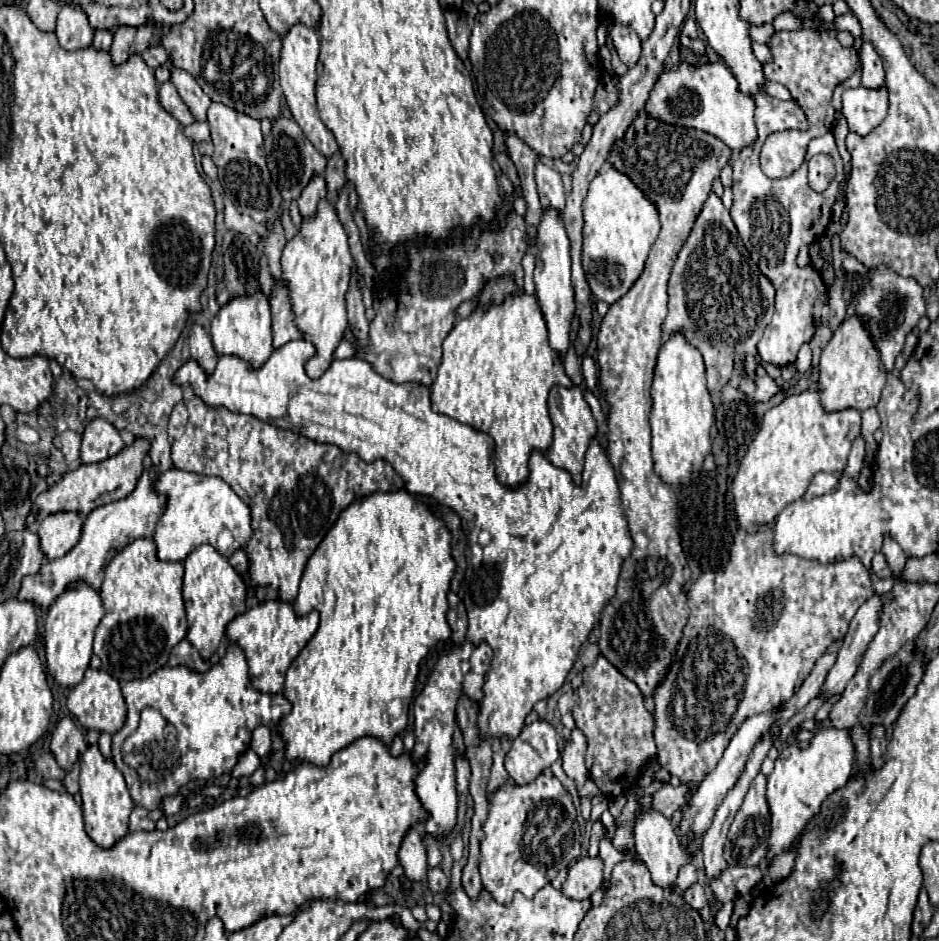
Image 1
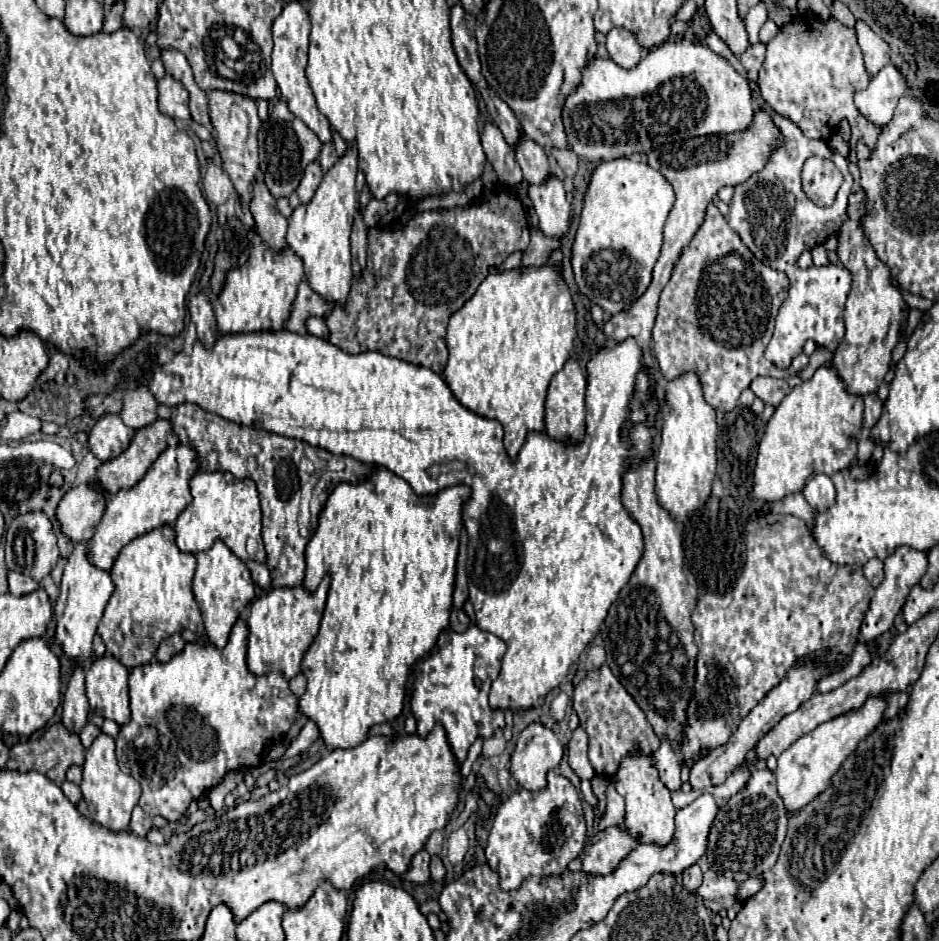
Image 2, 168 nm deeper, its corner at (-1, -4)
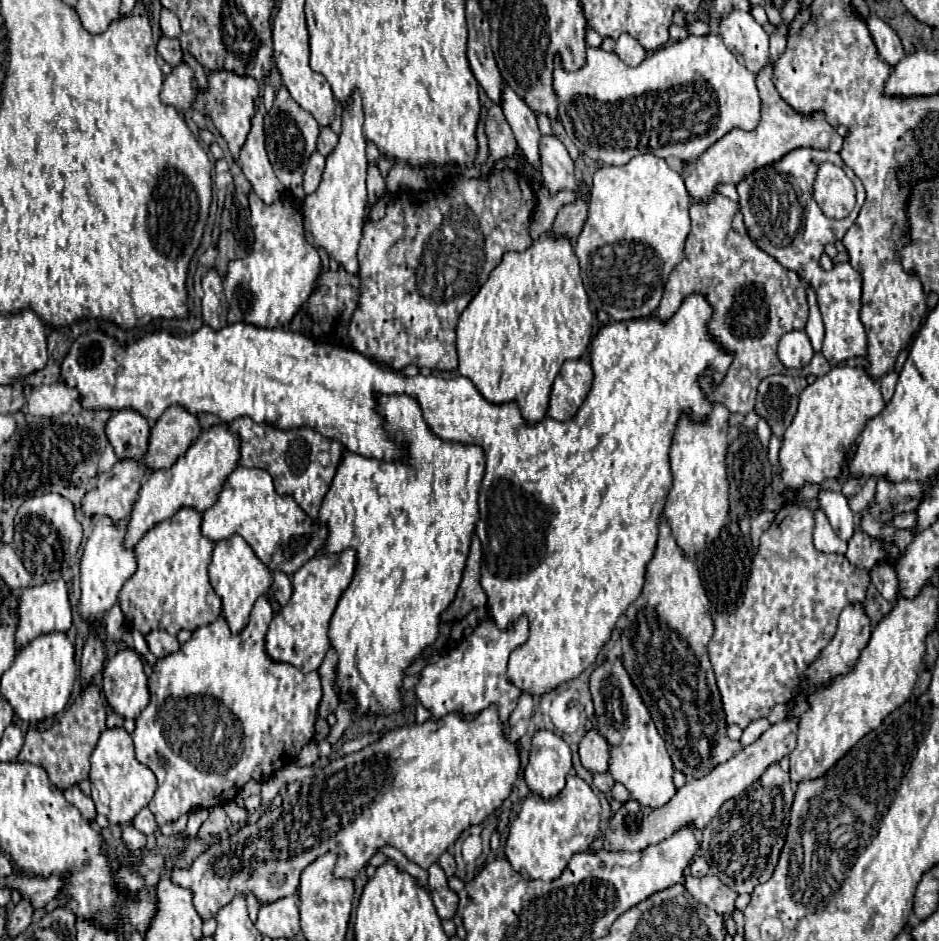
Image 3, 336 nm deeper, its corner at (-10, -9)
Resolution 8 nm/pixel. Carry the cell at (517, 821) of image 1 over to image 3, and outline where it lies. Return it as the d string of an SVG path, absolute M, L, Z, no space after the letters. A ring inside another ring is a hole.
M577 774L567 776L567 786L551 800L543 800L537 794L529 794L521 806L521 812L509 828L505 844L505 856L511 866L525 876L525 880L541 878L545 882L561 876L571 856L591 846L599 832L601 804L591 786Z

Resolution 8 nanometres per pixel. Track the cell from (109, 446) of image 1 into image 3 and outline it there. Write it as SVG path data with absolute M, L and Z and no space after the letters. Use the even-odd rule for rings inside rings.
M125 408L115 412L107 422L107 438L115 448L115 454L123 458L141 458L147 452L151 426L139 412Z

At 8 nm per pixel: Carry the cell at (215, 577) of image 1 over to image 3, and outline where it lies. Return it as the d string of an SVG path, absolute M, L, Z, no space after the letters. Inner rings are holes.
M233 534L231 538L219 540L213 550L213 560L209 564L209 578L211 586L223 600L223 616L229 622L229 628L233 634L241 632L245 624L249 622L249 612L259 596L263 596L273 580L271 570L257 558L253 548L239 536Z

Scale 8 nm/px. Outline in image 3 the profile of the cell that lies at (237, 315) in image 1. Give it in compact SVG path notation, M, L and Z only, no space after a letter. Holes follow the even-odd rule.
M253 190L249 192L251 226L255 234L253 250L243 260L231 260L223 280L231 322L247 322L261 328L287 326L315 288L321 272L319 252L305 240L303 216L291 194L273 204L265 204Z

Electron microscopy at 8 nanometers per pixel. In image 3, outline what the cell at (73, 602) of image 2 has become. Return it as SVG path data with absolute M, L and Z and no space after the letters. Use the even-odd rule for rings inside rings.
M97 516L93 518L93 532L87 538L87 544L83 548L81 558L81 602L79 612L83 620L97 624L107 610L117 602L117 594L123 588L123 584L133 576L137 570L137 558L135 550L125 548L123 536L127 532L129 518L113 522L109 516Z

